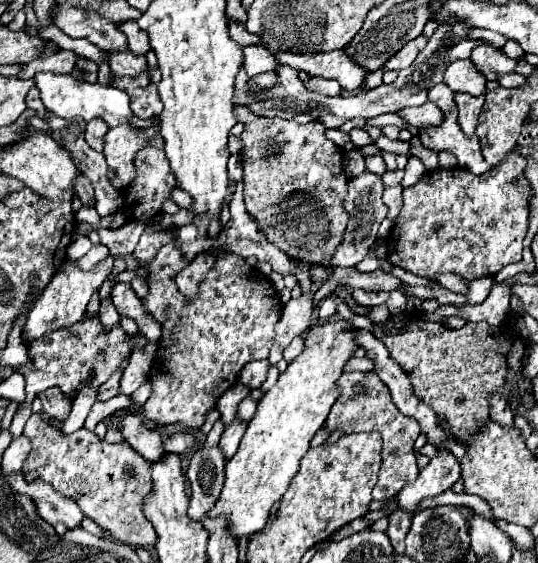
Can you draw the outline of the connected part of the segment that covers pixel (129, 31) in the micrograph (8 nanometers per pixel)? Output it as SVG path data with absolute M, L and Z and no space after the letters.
M129 19L129 21L123 21L123 23L117 23L117 27L119 27L121 33L125 33L127 43L129 43L129 49L133 53L143 55L143 53L149 51L149 37L147 37L147 33L143 29L139 29L137 21Z

